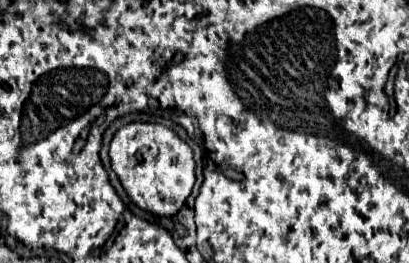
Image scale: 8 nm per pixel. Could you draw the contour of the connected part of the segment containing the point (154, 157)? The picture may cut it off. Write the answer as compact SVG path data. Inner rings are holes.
M127 123L111 139L111 167L117 173L129 199L143 211L159 217L175 215L195 185L195 161L191 147L161 123Z

